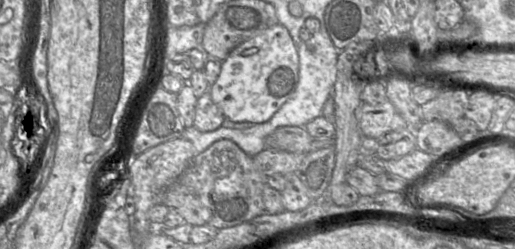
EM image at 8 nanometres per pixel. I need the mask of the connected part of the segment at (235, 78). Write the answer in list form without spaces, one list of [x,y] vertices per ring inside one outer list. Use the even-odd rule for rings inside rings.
[[[280,23],[264,29],[235,47],[222,61],[220,74],[210,87],[213,102],[233,122],[259,124],[268,121],[294,92],[299,73],[298,49],[289,31]]]

